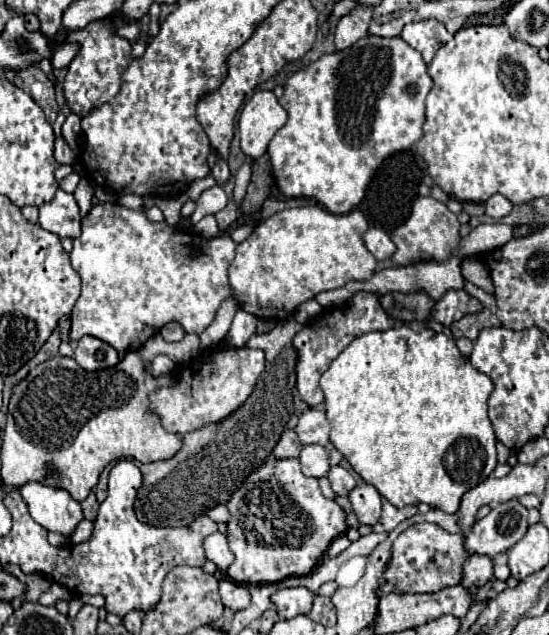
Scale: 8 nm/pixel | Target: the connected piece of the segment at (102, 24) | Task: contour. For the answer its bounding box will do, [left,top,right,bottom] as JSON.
[64,19,132,117]

